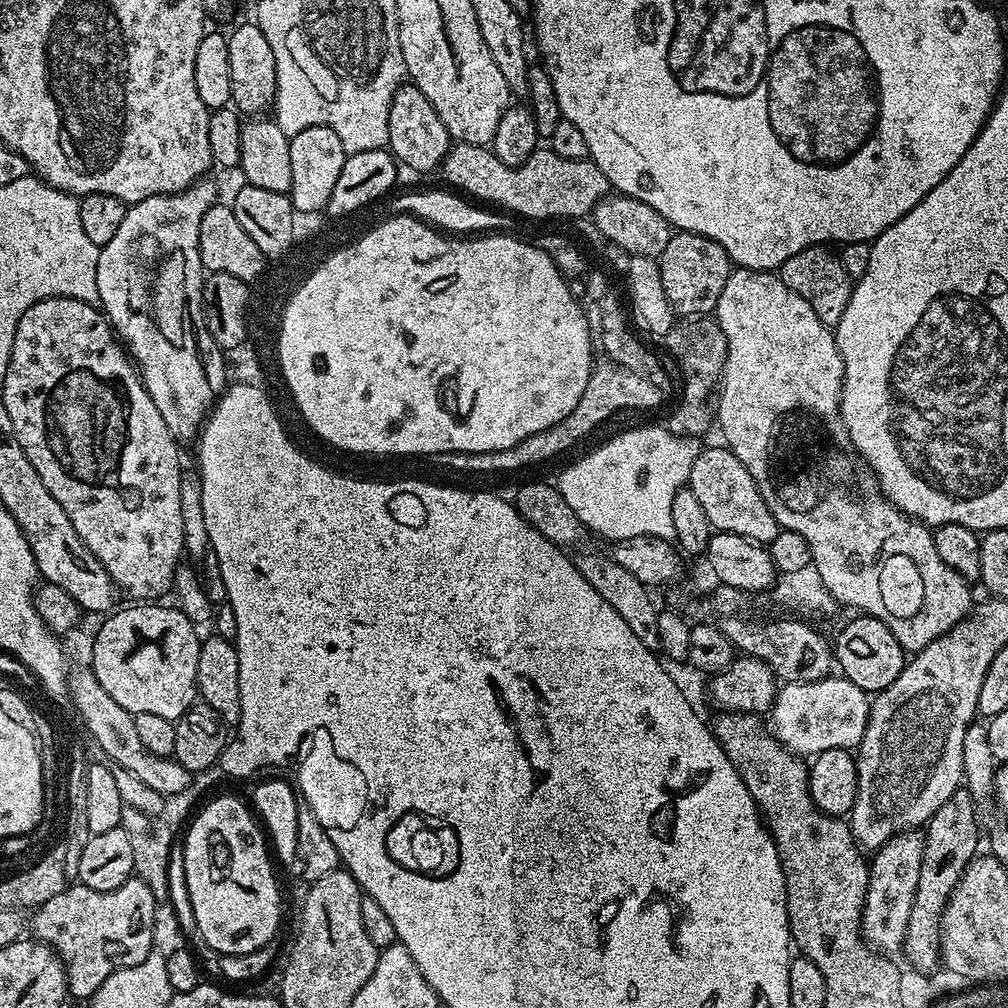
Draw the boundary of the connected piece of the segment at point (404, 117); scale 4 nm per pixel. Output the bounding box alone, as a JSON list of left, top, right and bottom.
[388,82,450,172]

